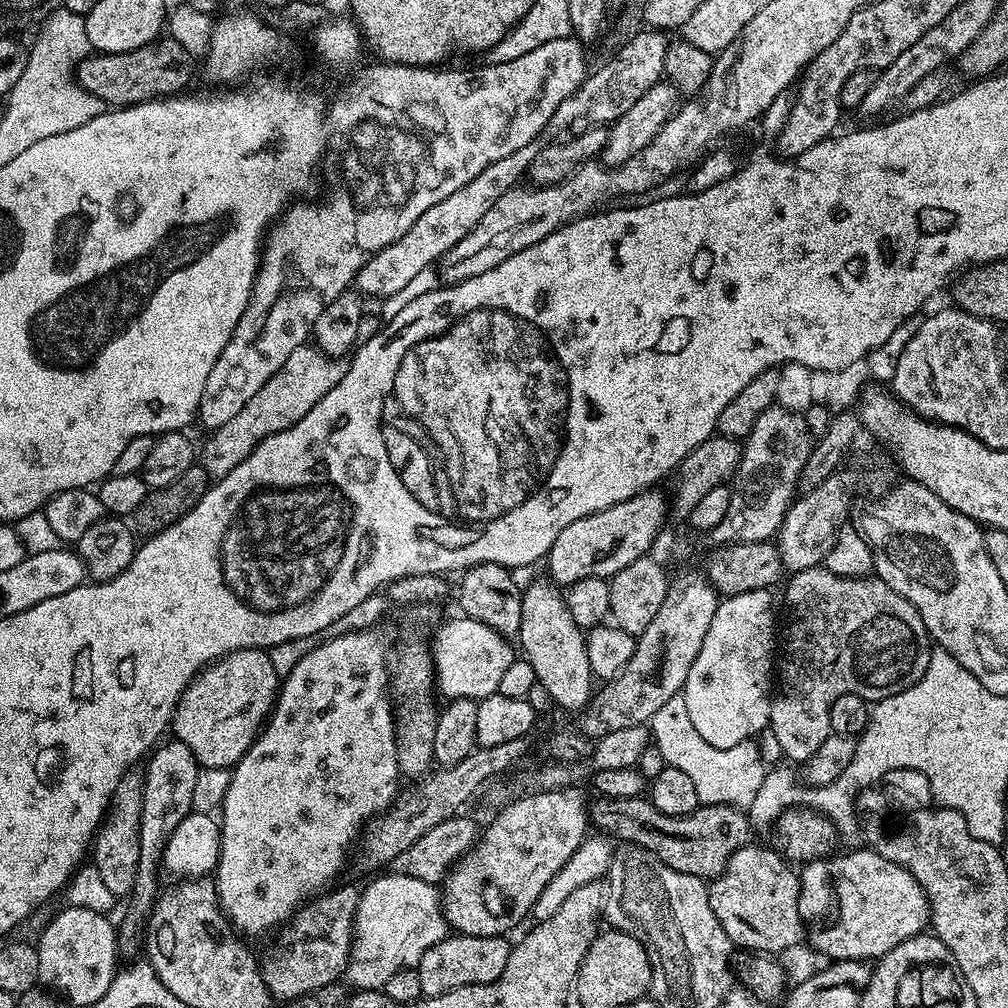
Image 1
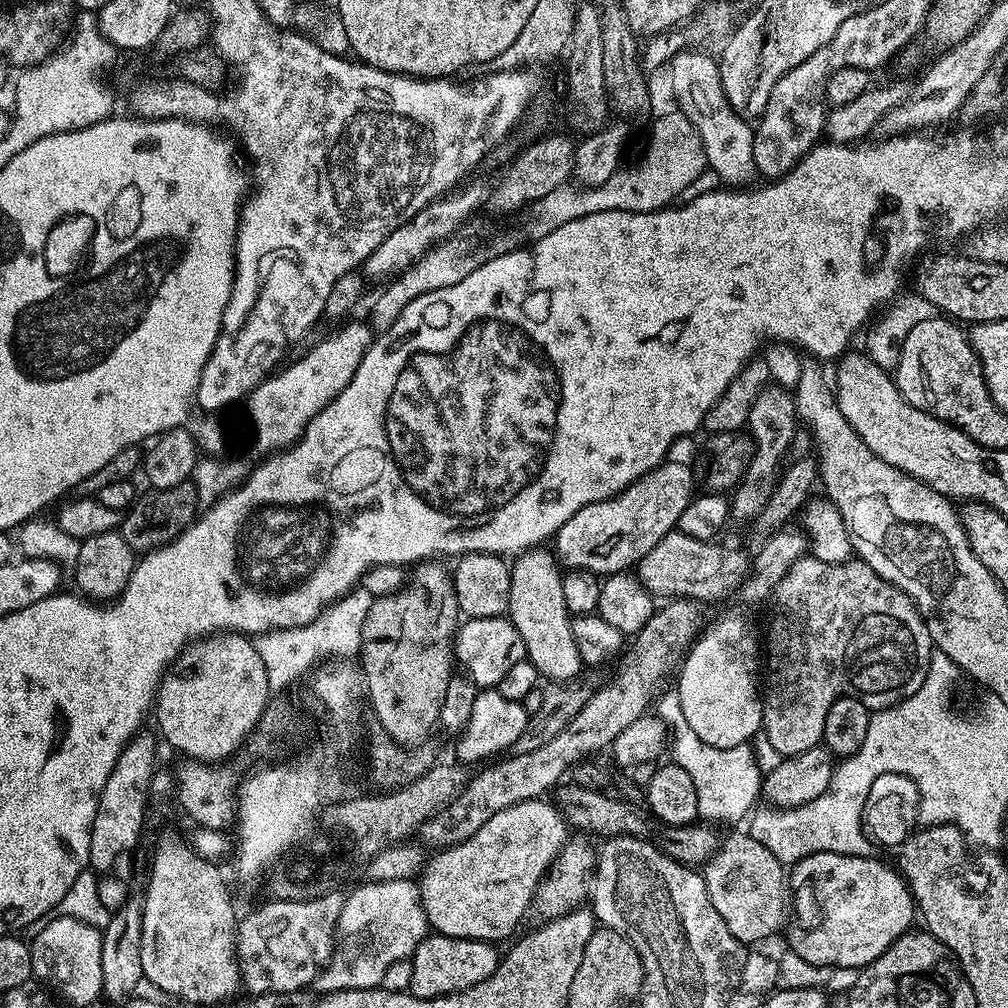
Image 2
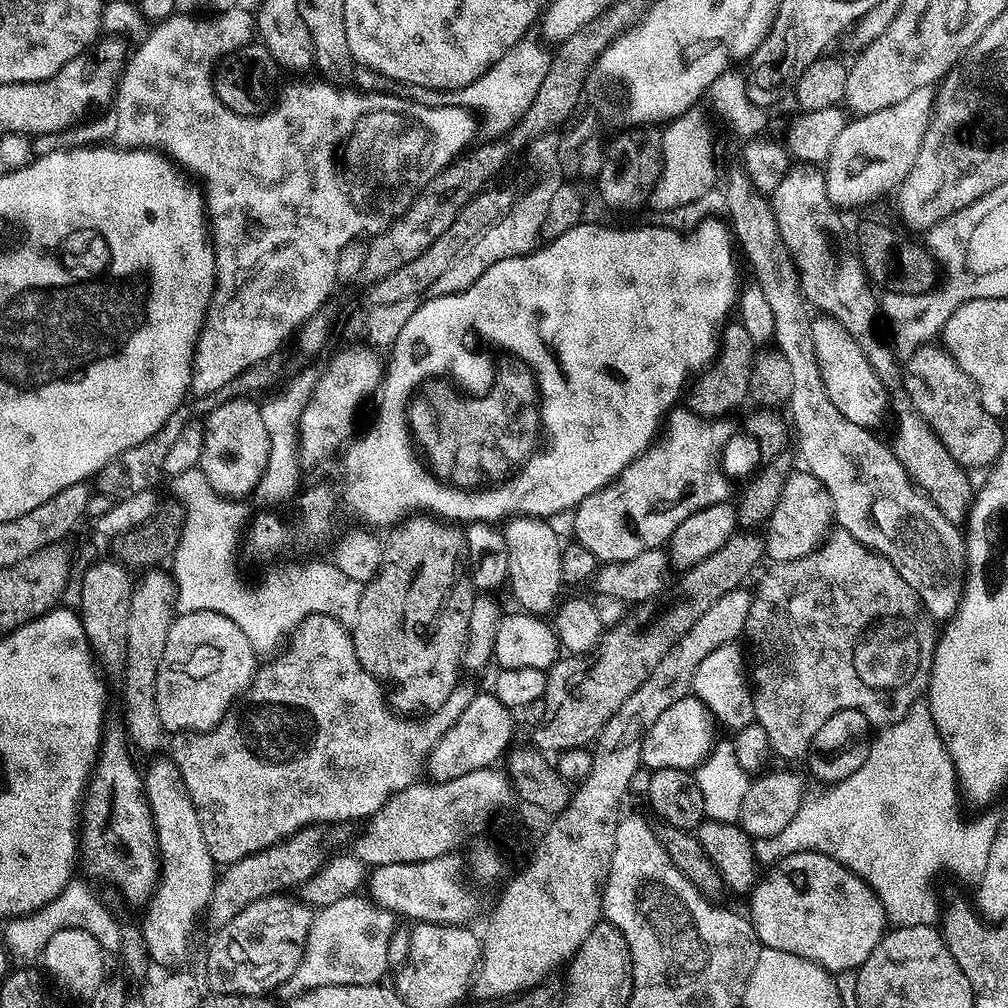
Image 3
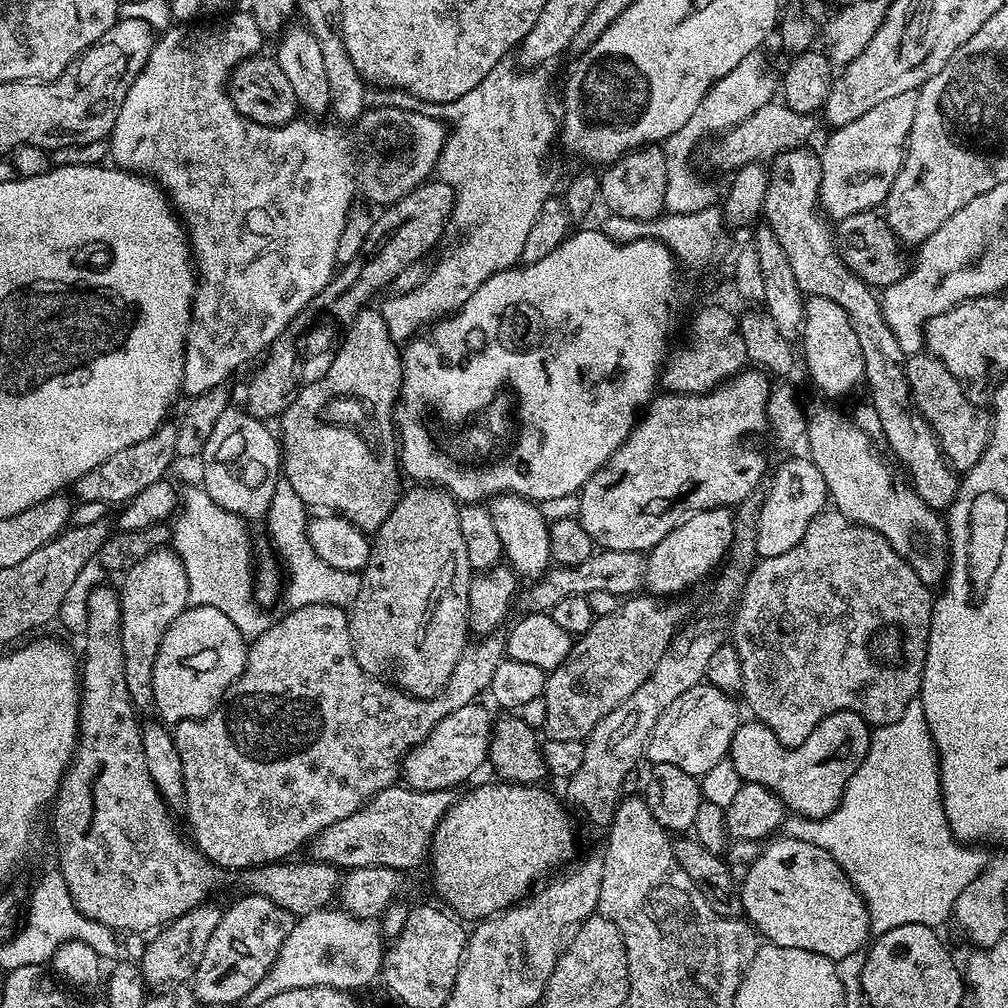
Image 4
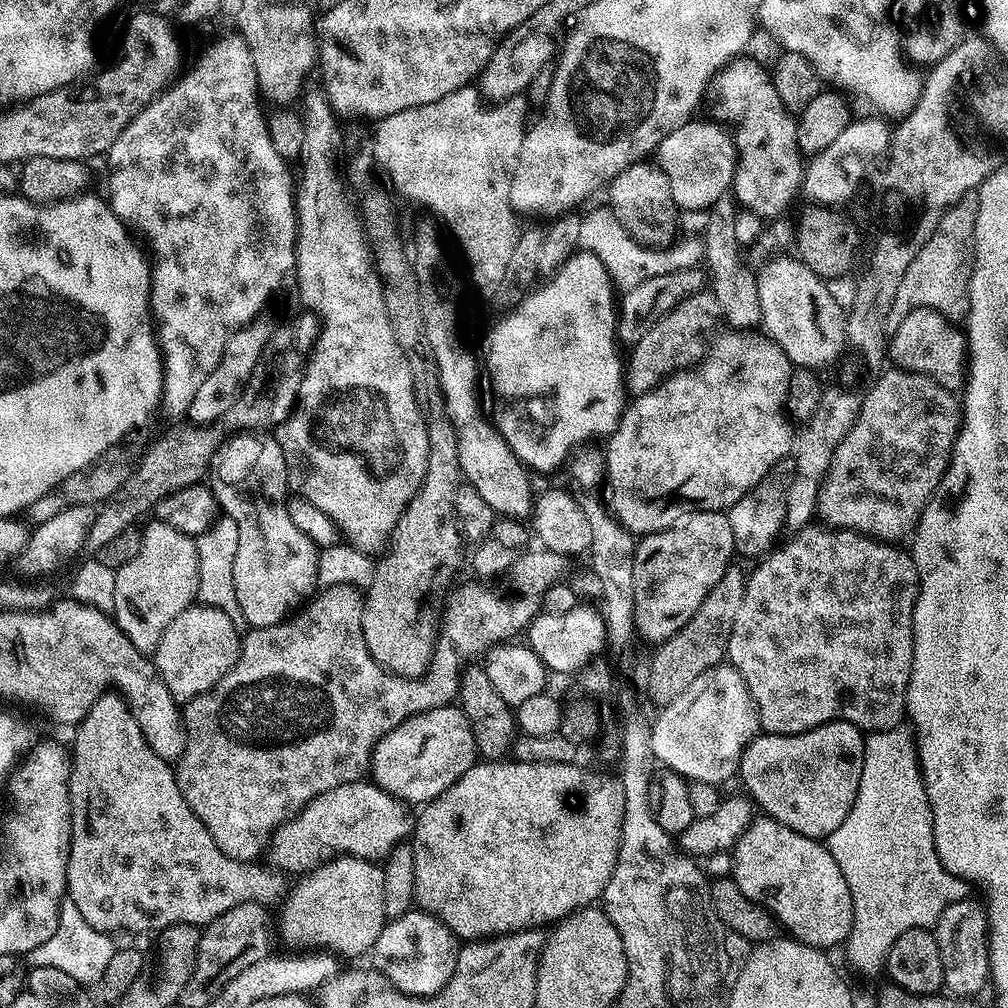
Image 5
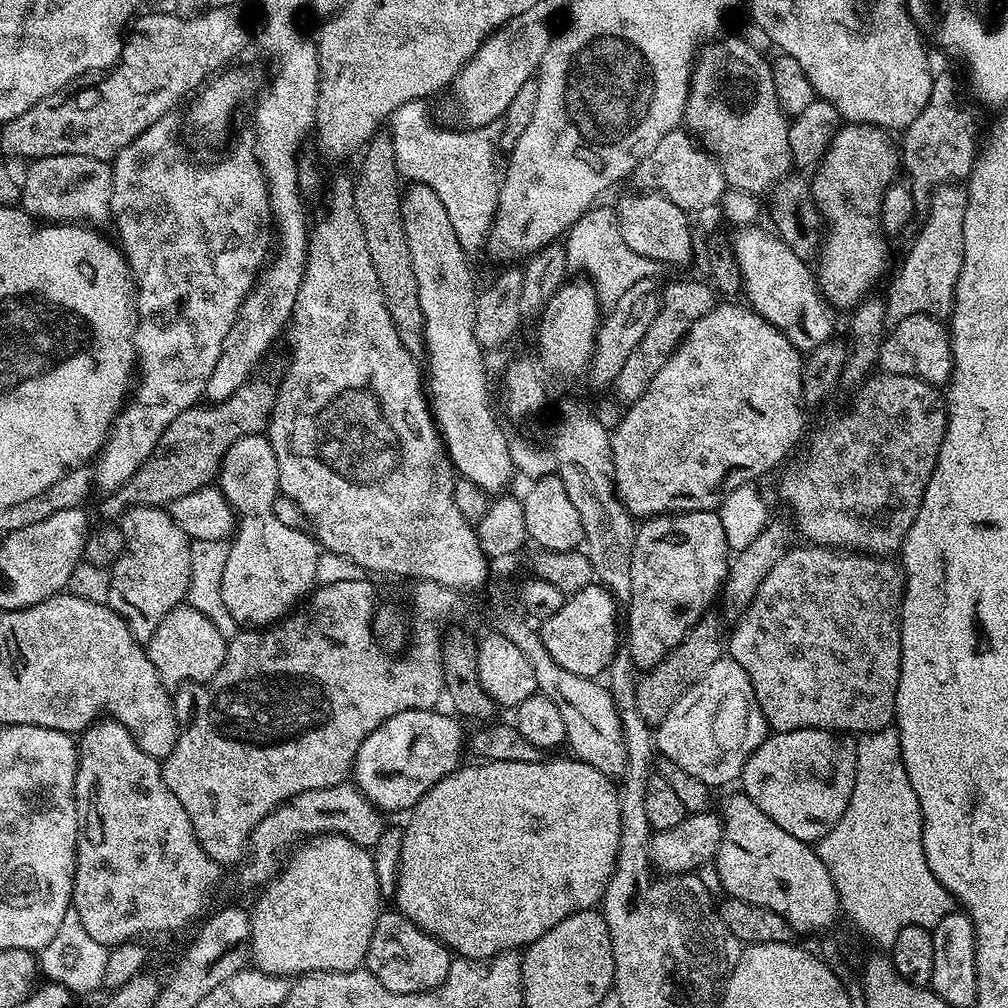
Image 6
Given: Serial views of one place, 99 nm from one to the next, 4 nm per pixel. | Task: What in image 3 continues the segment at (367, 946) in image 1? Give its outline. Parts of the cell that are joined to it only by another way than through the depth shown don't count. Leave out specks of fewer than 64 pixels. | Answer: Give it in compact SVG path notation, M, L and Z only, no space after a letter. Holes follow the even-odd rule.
M364 894L347 896L342 902L334 902L331 906L319 909L312 919L308 942L304 947L304 957L287 982L280 985L278 996L284 1002L293 996L301 996L303 992L314 990L318 986L346 986L347 984L374 984L383 981L384 972L389 971L386 962L386 946L390 946L390 938L398 930L397 917L386 908L381 908L375 900Z

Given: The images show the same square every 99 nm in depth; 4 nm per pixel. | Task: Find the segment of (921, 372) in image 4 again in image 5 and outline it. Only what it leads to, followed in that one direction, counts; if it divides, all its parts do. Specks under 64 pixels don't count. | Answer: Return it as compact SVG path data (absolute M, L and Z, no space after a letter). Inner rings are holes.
M899 366L890 368L881 371L872 383L854 426L838 446L828 475L820 486L818 512L833 528L849 528L851 532L861 532L874 540L900 542L915 529L922 510L936 493L952 461L952 447L956 445L962 423L962 404L934 378Z

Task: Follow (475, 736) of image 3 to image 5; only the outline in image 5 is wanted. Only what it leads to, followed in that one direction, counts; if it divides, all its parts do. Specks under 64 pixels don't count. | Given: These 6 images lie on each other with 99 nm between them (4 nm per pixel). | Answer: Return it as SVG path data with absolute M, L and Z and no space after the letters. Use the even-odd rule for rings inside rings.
M459 706L435 708L412 716L381 738L372 752L370 776L394 798L409 806L423 806L454 786L477 760L474 730L464 711Z

